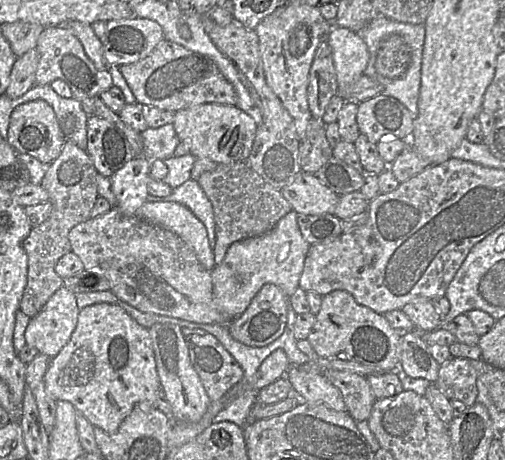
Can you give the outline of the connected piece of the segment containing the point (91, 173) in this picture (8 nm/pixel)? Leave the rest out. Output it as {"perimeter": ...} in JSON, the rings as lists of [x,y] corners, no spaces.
{"perimeter":[[[67,140],[60,155],[50,164],[42,179],[41,187],[48,193],[52,211],[43,223],[31,229],[23,242],[27,255],[27,283],[19,309],[30,319],[63,287],[63,280],[56,274],[55,265],[61,257],[71,251],[68,239],[70,230],[90,219],[91,210],[99,197],[97,175],[87,151]]]}

